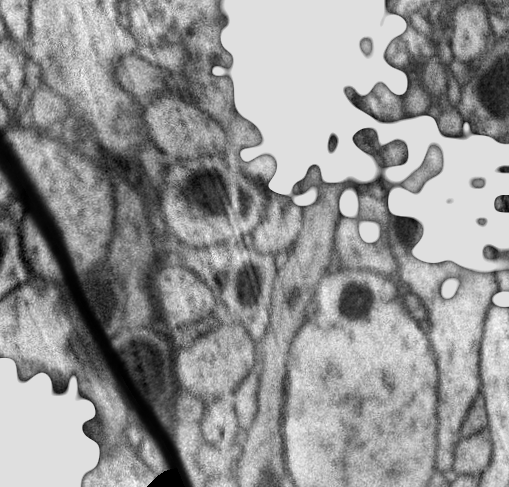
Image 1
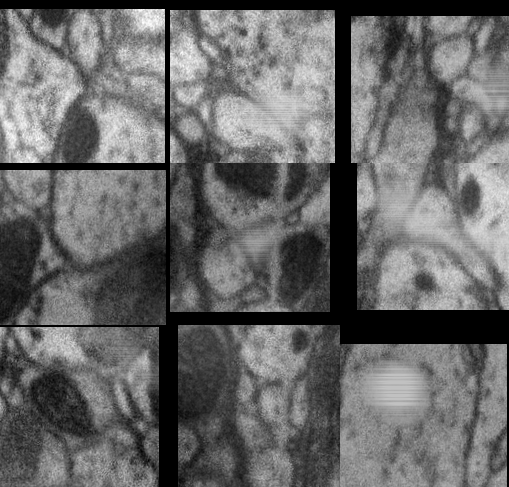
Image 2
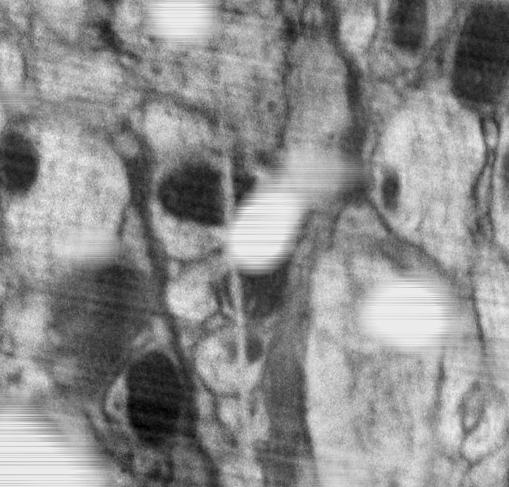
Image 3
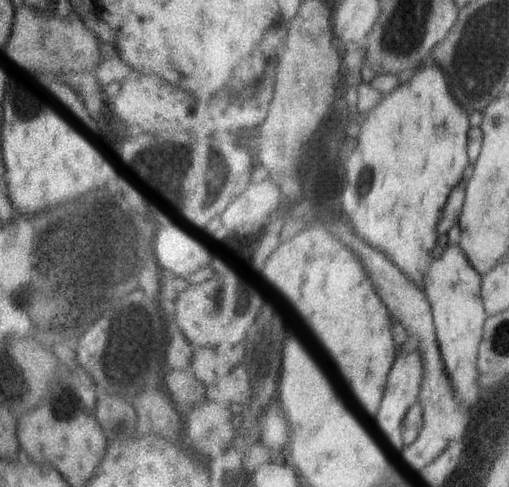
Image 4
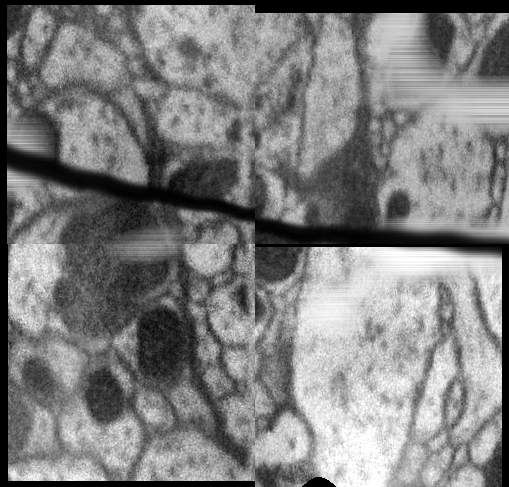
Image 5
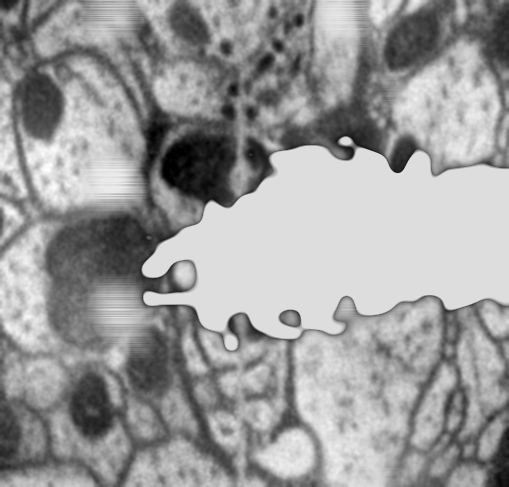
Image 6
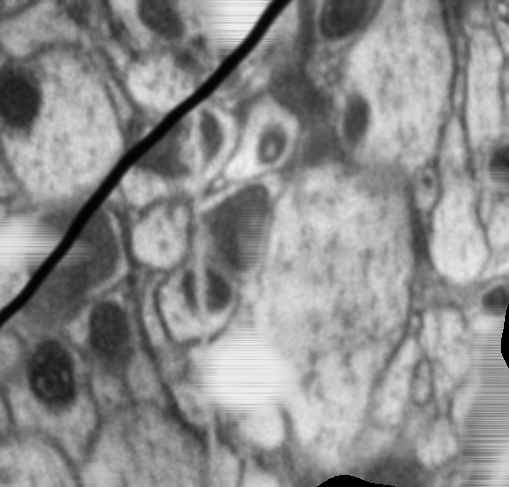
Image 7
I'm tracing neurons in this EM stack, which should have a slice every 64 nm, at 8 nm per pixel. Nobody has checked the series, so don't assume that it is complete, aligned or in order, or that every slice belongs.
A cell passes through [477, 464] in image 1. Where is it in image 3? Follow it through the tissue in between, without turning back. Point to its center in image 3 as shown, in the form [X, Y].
[492, 434]

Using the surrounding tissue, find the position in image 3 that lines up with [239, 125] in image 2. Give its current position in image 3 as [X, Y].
[172, 135]

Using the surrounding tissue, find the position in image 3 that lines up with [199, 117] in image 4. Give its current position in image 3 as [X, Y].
[220, 131]

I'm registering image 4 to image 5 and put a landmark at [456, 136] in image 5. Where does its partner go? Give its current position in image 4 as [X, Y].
[432, 97]

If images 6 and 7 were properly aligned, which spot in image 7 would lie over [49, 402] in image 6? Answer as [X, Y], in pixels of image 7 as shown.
[10, 381]

